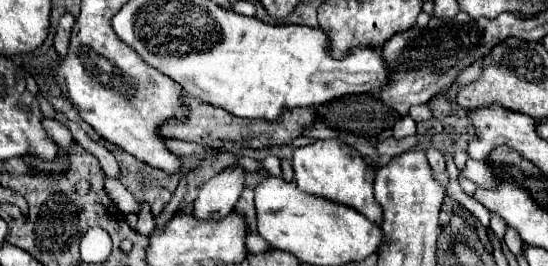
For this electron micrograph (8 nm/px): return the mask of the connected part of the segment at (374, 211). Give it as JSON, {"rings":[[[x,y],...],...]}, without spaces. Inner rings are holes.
{"rings":[[[312,140],[308,146],[296,148],[292,156],[294,180],[300,190],[320,194],[322,198],[352,206],[368,220],[380,224],[382,208],[374,198],[374,170],[364,162],[362,156],[342,140]]]}

